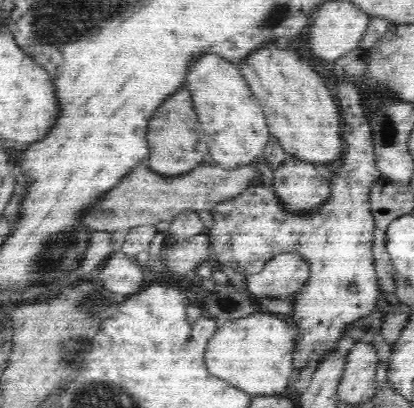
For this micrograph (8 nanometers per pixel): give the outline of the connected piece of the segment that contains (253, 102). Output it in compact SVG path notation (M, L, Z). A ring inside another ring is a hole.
M215 53L197 55L188 66L185 88L190 90L196 115L205 132L208 154L213 159L213 163L221 166L222 169L231 170L240 165L254 164L256 159L263 155L271 136L267 119L263 115L261 103L253 95L253 91L235 63Z

